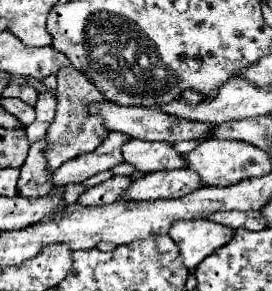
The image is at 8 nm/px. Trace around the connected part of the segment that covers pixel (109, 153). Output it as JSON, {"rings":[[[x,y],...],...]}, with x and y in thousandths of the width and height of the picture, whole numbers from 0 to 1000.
{"rings":[[[401,454],[393,474],[357,502],[349,522],[246,550],[195,591],[195,639],[239,639],[254,625],[305,625],[313,612],[401,584],[452,557],[445,495],[474,467],[438,467],[438,454]]]}

